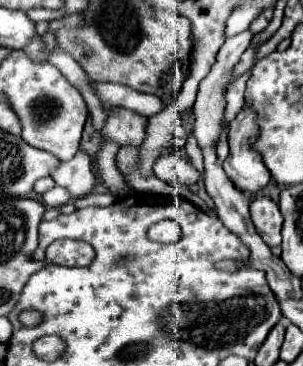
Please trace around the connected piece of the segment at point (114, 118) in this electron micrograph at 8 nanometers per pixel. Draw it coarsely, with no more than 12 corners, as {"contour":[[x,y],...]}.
{"contour":[[126,109],[108,111],[102,137],[142,145],[146,117]]}

